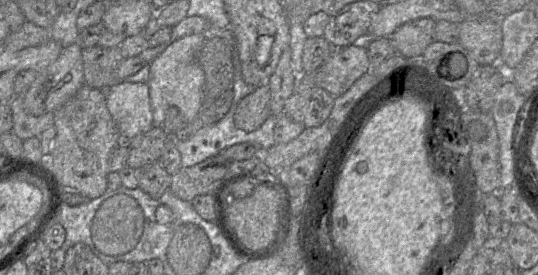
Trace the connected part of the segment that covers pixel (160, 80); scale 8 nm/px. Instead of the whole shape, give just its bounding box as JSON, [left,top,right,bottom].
[149,34,206,127]

